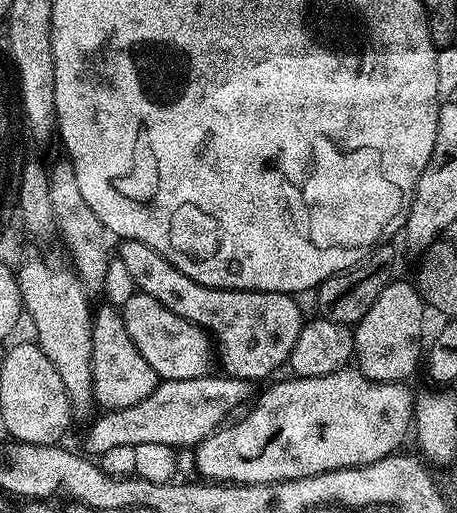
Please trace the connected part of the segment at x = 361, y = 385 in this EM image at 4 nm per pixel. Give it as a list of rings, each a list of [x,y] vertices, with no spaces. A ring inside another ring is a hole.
[[[356,369],[327,373],[323,377],[307,377],[306,379],[288,378],[283,380],[282,383],[275,384],[274,387],[267,388],[262,393],[261,400],[257,404],[254,402],[248,408],[250,411],[238,423],[230,422],[228,425],[222,426],[220,429],[214,431],[208,439],[197,444],[195,448],[197,467],[205,474],[202,476],[206,480],[220,481],[226,485],[232,485],[234,483],[284,483],[286,479],[306,479],[312,475],[322,475],[324,471],[342,471],[348,467],[366,467],[375,461],[386,459],[388,455],[394,454],[400,448],[397,446],[404,441],[405,434],[410,434],[411,424],[413,422],[415,395],[414,392],[411,393],[405,388],[408,386],[404,382],[380,383],[379,381],[371,381],[366,375],[362,375]]]

